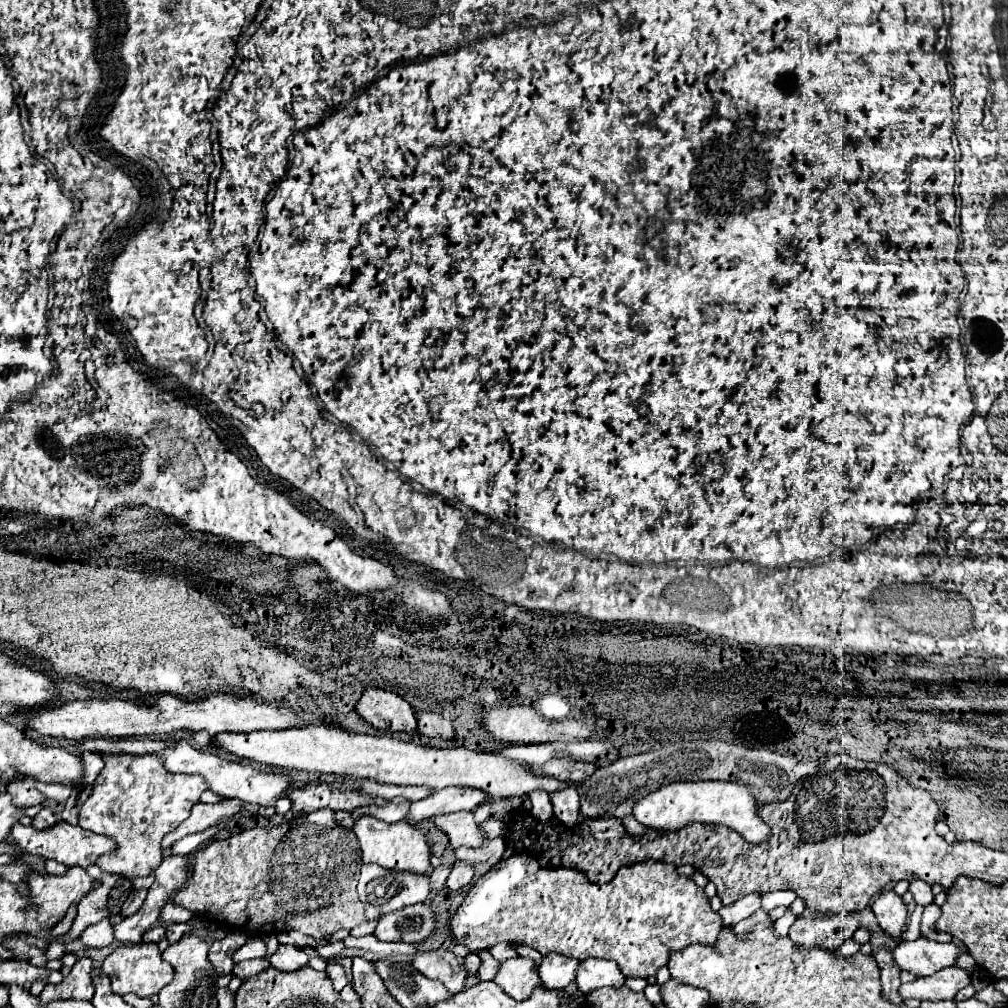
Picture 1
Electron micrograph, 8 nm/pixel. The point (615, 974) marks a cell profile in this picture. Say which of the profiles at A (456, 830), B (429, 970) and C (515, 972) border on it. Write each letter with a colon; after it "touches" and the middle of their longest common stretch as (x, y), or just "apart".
A: apart
B: apart
C: apart

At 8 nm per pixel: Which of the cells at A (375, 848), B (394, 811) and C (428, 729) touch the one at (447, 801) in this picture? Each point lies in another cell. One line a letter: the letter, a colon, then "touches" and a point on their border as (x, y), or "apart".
A: touches (411, 822)
B: touches (409, 810)
C: apart

